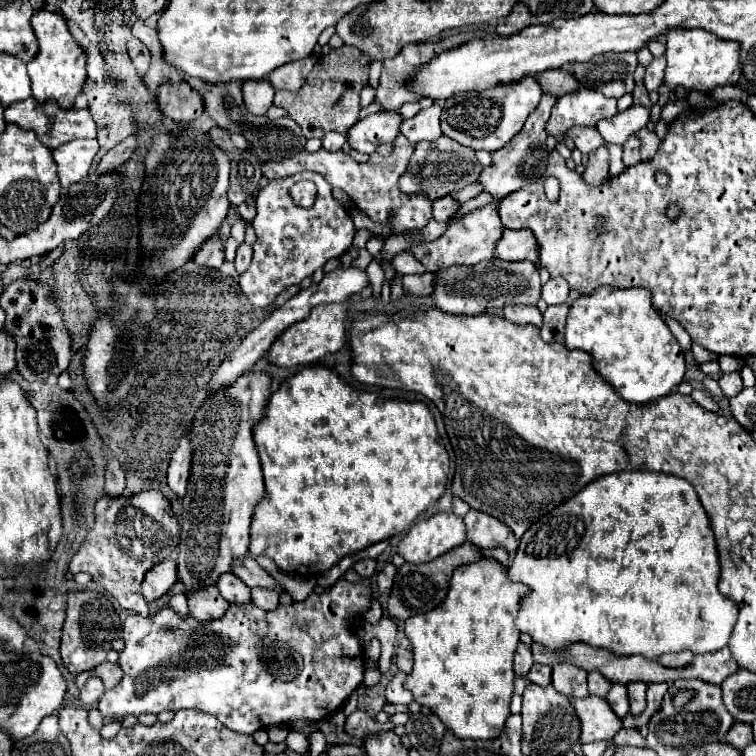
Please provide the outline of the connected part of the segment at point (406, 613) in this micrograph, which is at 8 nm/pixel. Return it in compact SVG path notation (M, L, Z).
M468 543L468 545L462 545L462 547L456 547L428 563L420 563L420 565L414 565L414 563L404 563L396 577L394 577L394 587L392 587L392 593L390 593L390 599L388 599L388 607L386 607L386 613L392 617L392 619L398 619L398 621L404 621L412 615L418 615L418 613L428 613L432 611L436 605L440 605L448 593L448 581L452 577L452 571L454 567L460 567L464 563L472 563L472 561L478 561L480 559L480 549L476 549L476 545Z

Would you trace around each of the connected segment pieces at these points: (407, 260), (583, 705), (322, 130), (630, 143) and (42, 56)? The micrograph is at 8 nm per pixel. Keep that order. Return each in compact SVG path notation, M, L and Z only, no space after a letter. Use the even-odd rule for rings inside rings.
M400 253L392 261L392 265L394 265L394 269L398 273L404 273L404 275L408 275L408 273L424 273L426 271L418 261L412 261L412 257L408 257L408 253Z
M598 697L574 699L576 713L582 723L582 743L592 741L612 741L614 735L622 729L622 721L608 709L608 703Z
M340 47L332 49L328 55L322 55L312 73L308 75L304 87L296 93L276 93L274 105L284 107L288 115L302 127L302 133L312 139L318 137L322 139L328 131L338 131L338 133L348 133L350 127L358 123L358 113L360 113L360 99L358 93L366 85L368 79L368 57L360 53L358 49L352 47Z
M632 135L626 143L624 143L624 165L632 167L636 163L640 163L640 137Z
M42 9L32 17L32 29L40 43L38 55L34 57L32 63L28 63L28 75L32 81L32 97L38 103L56 101L62 109L72 109L74 99L82 91L82 85L86 79L84 55L82 55L80 47L76 45L76 41L72 39L62 15Z

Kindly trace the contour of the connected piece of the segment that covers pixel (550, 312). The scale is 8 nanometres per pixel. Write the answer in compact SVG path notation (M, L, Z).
M562 303L562 305L548 307L544 311L544 323L540 327L540 335L546 343L550 343L550 341L562 343L564 341L564 323L566 323L568 309L570 309L568 303Z

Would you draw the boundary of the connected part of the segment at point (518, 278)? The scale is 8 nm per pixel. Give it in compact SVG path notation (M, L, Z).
M490 259L472 269L452 267L436 271L434 299L436 307L446 313L476 315L476 313L500 313L508 305L536 305L540 299L538 267L532 261L498 261Z

